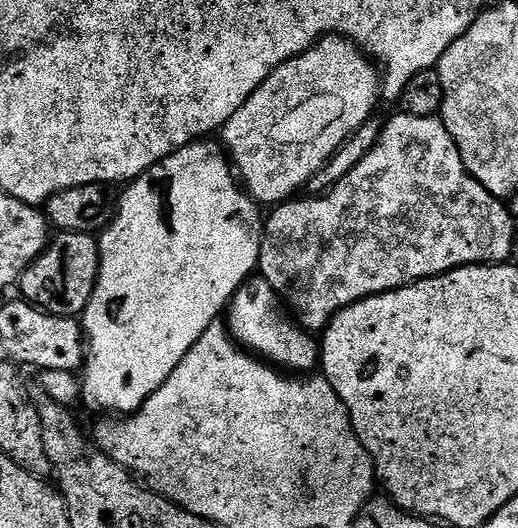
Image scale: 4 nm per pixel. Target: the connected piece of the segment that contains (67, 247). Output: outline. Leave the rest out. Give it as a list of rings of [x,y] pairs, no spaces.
[[[59,232],[52,237],[41,252],[39,259],[33,263],[22,276],[19,277],[17,290],[22,297],[48,314],[60,314],[66,318],[82,315],[84,308],[93,296],[93,288],[97,284],[99,275],[99,239],[96,235],[85,232]]]

